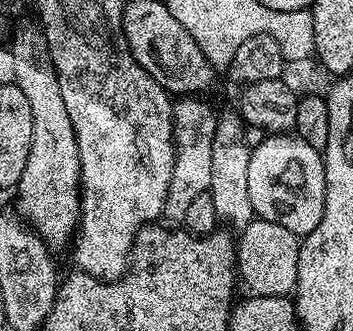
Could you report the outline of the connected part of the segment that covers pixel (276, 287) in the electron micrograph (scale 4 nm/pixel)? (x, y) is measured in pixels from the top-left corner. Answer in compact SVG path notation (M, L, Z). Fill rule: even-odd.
M253 217L246 228L239 231L236 244L236 265L241 283L248 285L256 296L288 296L296 289L298 256L301 239L290 228L274 224L265 218Z

